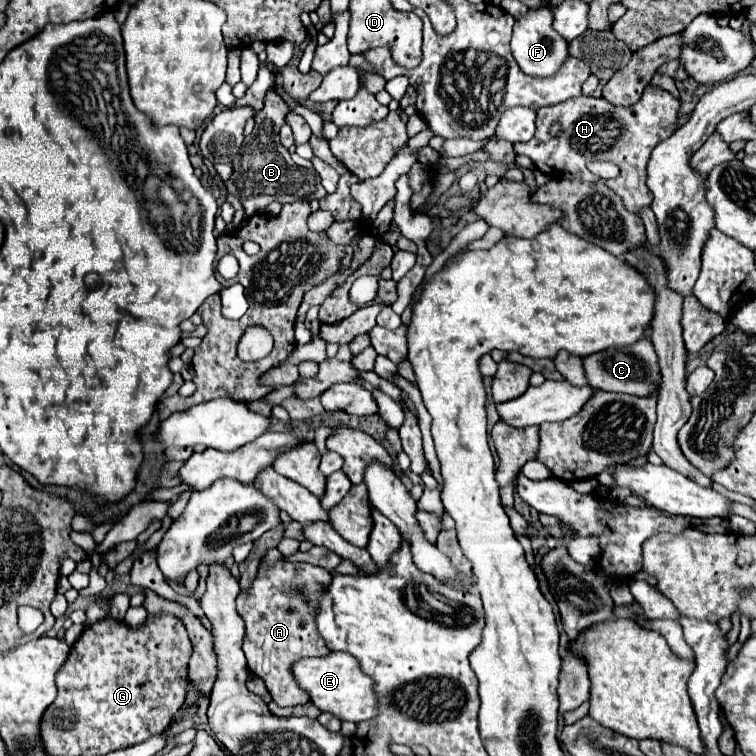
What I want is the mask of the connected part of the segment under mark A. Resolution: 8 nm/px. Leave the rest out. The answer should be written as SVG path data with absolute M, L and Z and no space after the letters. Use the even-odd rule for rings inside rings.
M277 560L273 566L261 564L251 588L237 596L237 612L245 622L243 652L247 656L247 668L265 682L273 702L279 706L307 702L307 692L299 690L299 684L291 678L291 666L299 658L329 654L319 630L315 630L315 602L319 602L319 594L327 590L331 578L331 572L321 566L307 570L299 568L299 564Z

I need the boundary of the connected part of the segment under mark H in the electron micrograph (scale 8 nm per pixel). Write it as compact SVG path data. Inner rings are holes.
M647 86L641 100L629 108L611 106L605 98L595 96L577 96L557 106L537 110L537 132L525 144L515 144L517 154L525 154L533 164L555 180L581 180L597 182L599 178L587 170L587 164L593 160L609 160L621 168L621 176L615 180L605 180L621 198L627 210L639 212L645 206L651 206L653 194L647 188L647 162L653 148L669 138L677 130L677 112L679 100L663 88ZM553 122L563 126L559 138L549 136Z

